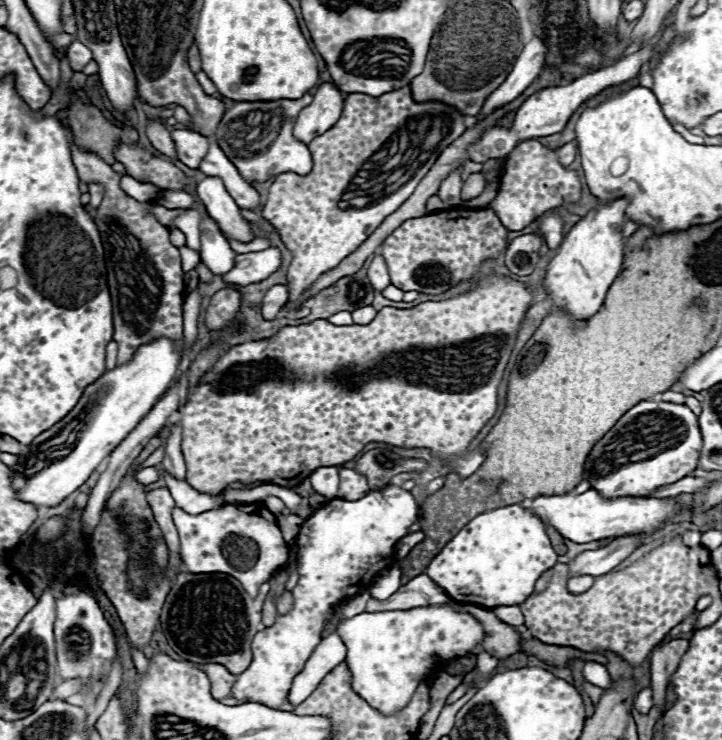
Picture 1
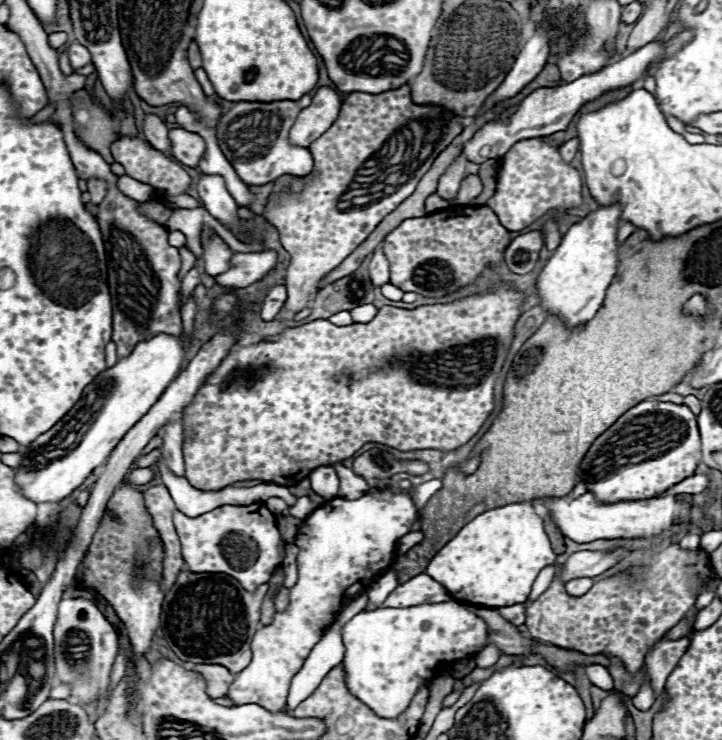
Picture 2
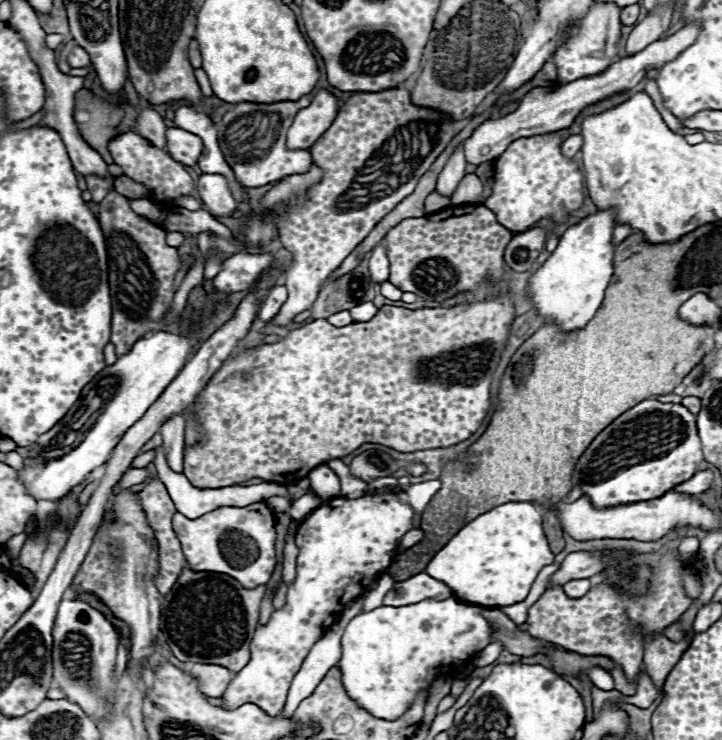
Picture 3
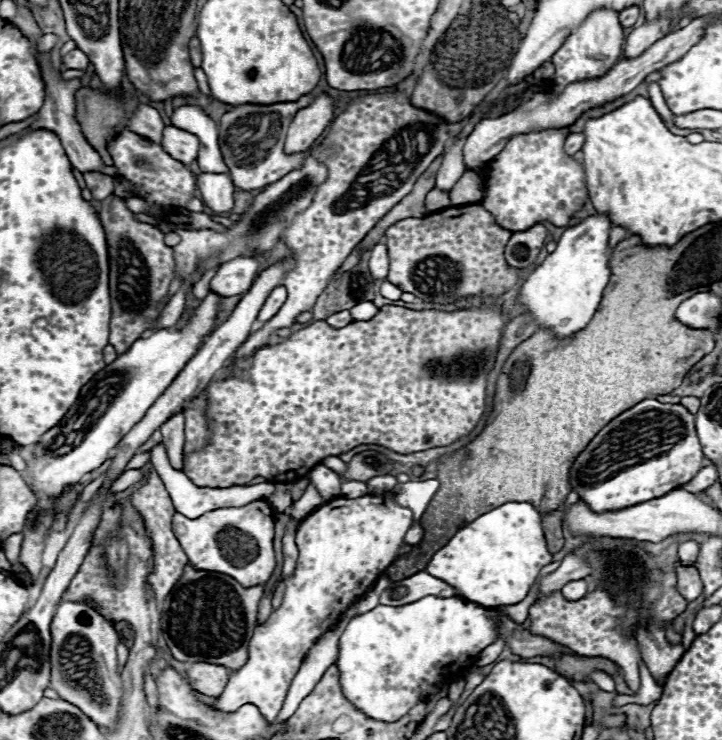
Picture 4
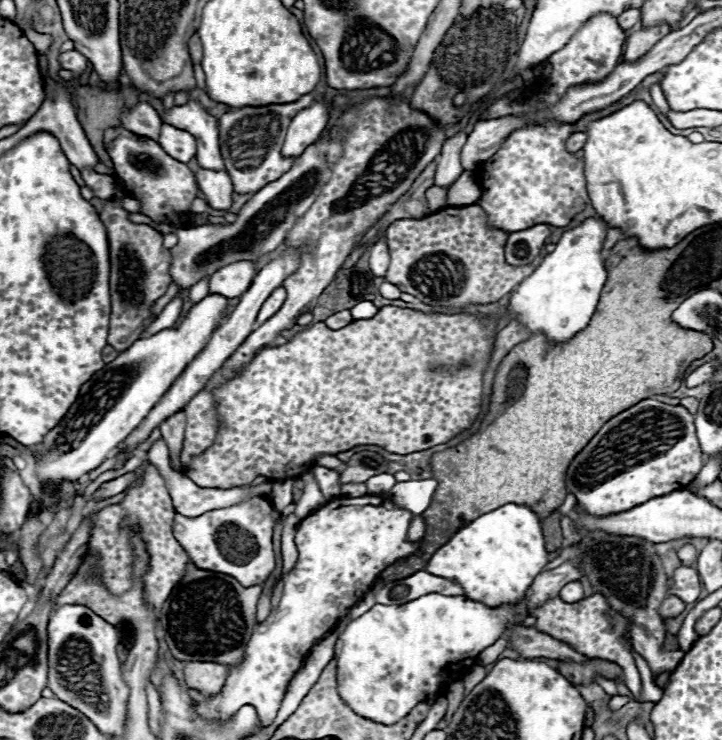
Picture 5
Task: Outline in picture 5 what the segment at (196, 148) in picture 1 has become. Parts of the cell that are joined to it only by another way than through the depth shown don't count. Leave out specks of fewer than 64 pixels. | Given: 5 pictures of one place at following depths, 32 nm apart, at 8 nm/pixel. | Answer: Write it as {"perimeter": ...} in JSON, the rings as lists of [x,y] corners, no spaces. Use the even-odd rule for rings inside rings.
{"perimeter":[[[164,124],[160,128],[158,144],[162,146],[162,150],[166,154],[170,154],[172,158],[176,158],[178,162],[184,162],[184,164],[190,162],[196,156],[196,140],[194,140],[194,136],[180,130],[180,128],[168,126],[168,124]]]}

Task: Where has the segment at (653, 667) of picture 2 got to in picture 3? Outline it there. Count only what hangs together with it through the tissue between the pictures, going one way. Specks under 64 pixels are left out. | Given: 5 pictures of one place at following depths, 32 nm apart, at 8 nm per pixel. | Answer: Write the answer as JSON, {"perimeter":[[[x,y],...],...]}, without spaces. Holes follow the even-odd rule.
{"perimeter":[[[662,632],[644,640],[644,668],[652,676],[654,684],[662,688],[670,670],[678,664],[686,650],[686,642],[670,642]]]}

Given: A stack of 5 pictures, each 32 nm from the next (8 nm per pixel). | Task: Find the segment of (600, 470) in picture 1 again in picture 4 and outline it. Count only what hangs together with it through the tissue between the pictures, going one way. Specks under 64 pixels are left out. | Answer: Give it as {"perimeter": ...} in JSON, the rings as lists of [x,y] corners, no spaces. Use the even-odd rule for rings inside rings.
{"perimeter":[[[654,398],[642,400],[616,416],[608,426],[604,426],[596,438],[582,450],[568,472],[568,484],[578,492],[582,502],[588,502],[592,510],[622,510],[624,506],[634,506],[636,502],[646,502],[668,494],[678,486],[690,482],[702,468],[704,454],[694,428],[694,414],[690,414],[680,404],[662,404]]]}

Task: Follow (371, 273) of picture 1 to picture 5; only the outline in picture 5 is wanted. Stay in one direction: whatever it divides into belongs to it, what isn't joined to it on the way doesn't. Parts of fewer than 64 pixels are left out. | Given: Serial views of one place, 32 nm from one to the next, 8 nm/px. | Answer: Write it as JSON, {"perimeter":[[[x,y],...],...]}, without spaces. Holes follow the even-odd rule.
{"perimeter":[[[378,240],[376,244],[370,246],[370,268],[374,272],[374,276],[384,276],[388,270],[388,260],[390,260],[390,252],[388,252],[388,244],[386,240]]]}

